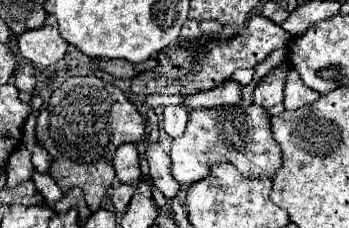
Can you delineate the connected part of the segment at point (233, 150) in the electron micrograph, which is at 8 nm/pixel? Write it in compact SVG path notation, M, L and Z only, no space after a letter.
M257 103L251 105L225 105L225 107L211 107L211 109L191 109L187 129L183 137L177 137L171 141L171 171L173 177L181 185L193 185L205 177L209 177L211 167L217 163L233 163L241 175L249 179L265 179L265 177L275 177L277 171L281 169L281 147L277 145L273 131L271 131L271 117L269 111Z

